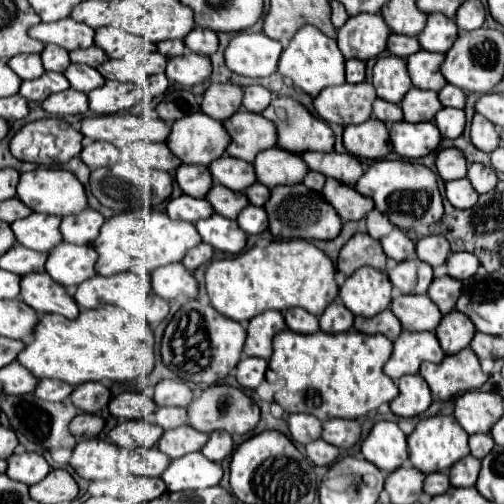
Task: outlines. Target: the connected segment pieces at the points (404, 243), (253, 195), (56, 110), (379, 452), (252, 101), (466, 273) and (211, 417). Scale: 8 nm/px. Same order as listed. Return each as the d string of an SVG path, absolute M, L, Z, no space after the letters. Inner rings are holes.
M394 227L386 237L382 237L380 245L382 245L386 257L390 257L398 263L414 257L414 241L408 235L404 235L398 227Z
M260 183L250 185L244 193L246 193L246 197L248 197L248 201L252 205L264 205L268 201L268 197L270 197L270 189L264 187L264 185L260 185Z
M66 89L50 95L42 107L52 115L82 115L88 111L88 97L80 91Z
M378 421L362 441L362 455L380 471L392 473L408 459L406 435L394 421Z
M250 85L250 87L244 87L244 99L242 99L242 105L252 111L252 113L262 113L268 103L272 101L272 93L266 89L266 87L260 87L260 85Z
M468 251L450 253L450 257L446 259L446 273L454 279L460 279L460 281L470 279L478 267L480 267L480 261Z
M210 385L208 389L204 389L200 393L200 397L194 397L190 401L190 405L186 407L186 413L188 413L188 425L202 433L228 431L230 435L234 435L234 433L246 435L260 421L258 405L242 389L236 389L232 385Z

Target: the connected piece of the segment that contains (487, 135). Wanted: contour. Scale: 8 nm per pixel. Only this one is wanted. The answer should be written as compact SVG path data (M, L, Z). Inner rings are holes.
M480 113L474 115L472 119L472 127L470 127L470 137L472 143L480 149L490 153L492 149L496 149L500 145L500 135L498 135L498 127L492 125L486 117L482 117Z

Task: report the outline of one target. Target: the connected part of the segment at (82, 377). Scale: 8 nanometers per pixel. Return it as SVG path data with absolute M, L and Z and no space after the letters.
M104 305L100 309L84 309L76 319L66 319L62 315L42 315L40 321L34 327L32 341L26 343L26 347L18 355L20 365L24 365L36 379L50 377L68 381L70 385L80 385L86 381L130 381L138 377L138 369L148 369L148 373L154 367L154 333L148 327L146 321L134 321L128 313L122 309L116 309L112 305Z

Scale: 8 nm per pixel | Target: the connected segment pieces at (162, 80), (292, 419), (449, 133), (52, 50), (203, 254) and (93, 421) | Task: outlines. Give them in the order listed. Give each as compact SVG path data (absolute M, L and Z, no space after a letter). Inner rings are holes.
M158 73L158 75L154 75L152 81L150 81L150 95L152 95L152 97L158 97L158 95L162 95L162 93L166 91L166 87L168 87L166 75L164 75L164 73Z
M304 413L288 415L288 427L290 427L292 439L302 443L302 445L318 439L322 433L322 423L316 417L304 415Z
M452 107L440 109L436 113L434 121L436 121L436 127L440 129L442 137L448 137L448 139L460 137L462 131L464 131L464 125L466 125L464 111L462 109L452 109Z
M46 45L42 51L42 63L46 71L60 71L64 73L70 65L70 57L68 51L64 47L58 45Z
M200 243L200 245L196 245L194 249L190 249L190 251L184 255L182 263L184 263L186 269L194 271L196 267L208 263L208 261L212 259L212 255L214 255L214 249L212 249L210 245L206 245L206 243Z
M88 413L76 415L68 425L74 437L86 437L86 439L96 437L102 431L102 427L104 427L104 419L98 415L88 415Z

